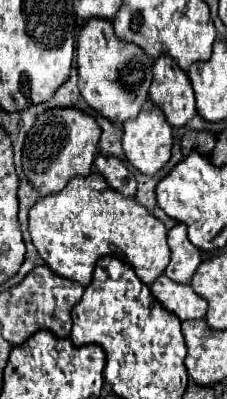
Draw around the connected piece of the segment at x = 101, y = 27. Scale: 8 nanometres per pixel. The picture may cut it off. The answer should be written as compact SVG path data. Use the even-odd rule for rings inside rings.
M92 17L84 23L78 43L76 43L76 63L78 63L78 87L86 103L108 117L112 123L124 123L140 111L148 99L148 89L152 81L150 57L142 47L124 43L116 37L112 21Z

